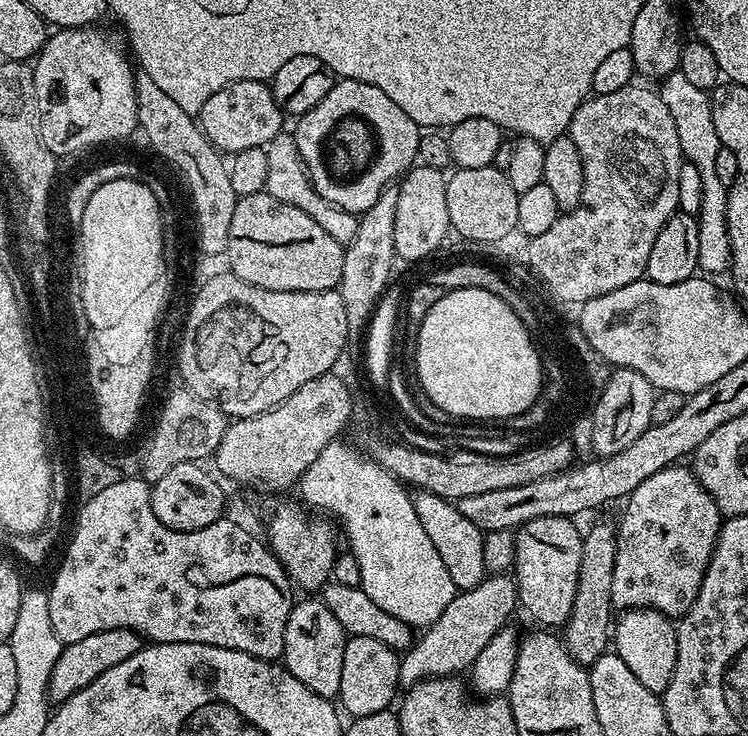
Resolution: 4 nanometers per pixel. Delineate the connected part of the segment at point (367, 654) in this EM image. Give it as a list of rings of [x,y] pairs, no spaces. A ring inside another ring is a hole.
[[[348,636],[345,639],[342,654],[342,686],[338,704],[345,713],[349,712],[349,717],[378,714],[391,709],[397,699],[396,688],[400,687],[400,656],[396,649],[378,642],[378,638]]]

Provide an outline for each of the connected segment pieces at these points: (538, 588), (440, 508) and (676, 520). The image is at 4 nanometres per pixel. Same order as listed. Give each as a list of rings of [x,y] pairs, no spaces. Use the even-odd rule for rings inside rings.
[[[566,516],[534,518],[521,524],[515,533],[514,579],[518,604],[521,609],[525,608],[540,626],[564,625],[574,606],[584,538],[581,529],[576,529],[572,524],[575,523]]]
[[[419,490],[411,493],[412,505],[418,514],[418,522],[422,522],[422,530],[426,530],[430,542],[434,542],[434,550],[438,550],[438,558],[442,558],[450,578],[457,589],[463,590],[478,586],[484,579],[484,563],[482,562],[482,546],[484,533],[470,522],[470,518],[462,518],[455,503],[438,498],[438,494],[430,494]]]
[[[684,466],[663,468],[658,474],[650,474],[650,478],[626,498],[624,517],[618,520],[616,529],[614,583],[610,585],[613,609],[652,609],[666,617],[679,618],[698,598],[702,578],[716,549],[722,513],[715,498],[698,482],[695,472],[680,467]]]

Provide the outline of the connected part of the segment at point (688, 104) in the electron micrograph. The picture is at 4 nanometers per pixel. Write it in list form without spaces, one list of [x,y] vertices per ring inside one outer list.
[[[678,70],[659,81],[658,91],[662,102],[666,102],[666,110],[670,110],[670,118],[674,118],[674,130],[678,130],[680,155],[685,161],[693,164],[702,180],[701,208],[695,214],[698,222],[698,262],[700,268],[705,273],[727,273],[732,263],[728,219],[726,218],[729,188],[722,186],[718,174],[714,170],[714,161],[718,159],[718,150],[722,145],[714,130],[712,97],[705,89],[693,86]]]

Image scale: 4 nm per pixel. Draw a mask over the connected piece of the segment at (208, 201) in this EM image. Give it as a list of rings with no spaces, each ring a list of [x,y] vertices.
[[[137,71],[136,101],[138,102],[139,131],[144,131],[148,144],[164,160],[169,160],[183,175],[185,181],[192,184],[194,192],[190,195],[193,208],[196,209],[196,236],[200,239],[200,248],[208,256],[216,256],[225,251],[230,238],[230,218],[234,218],[234,206],[237,197],[234,186],[230,186],[230,174],[225,157],[206,138],[200,129],[197,117],[182,110],[170,94],[165,94],[150,74]]]

